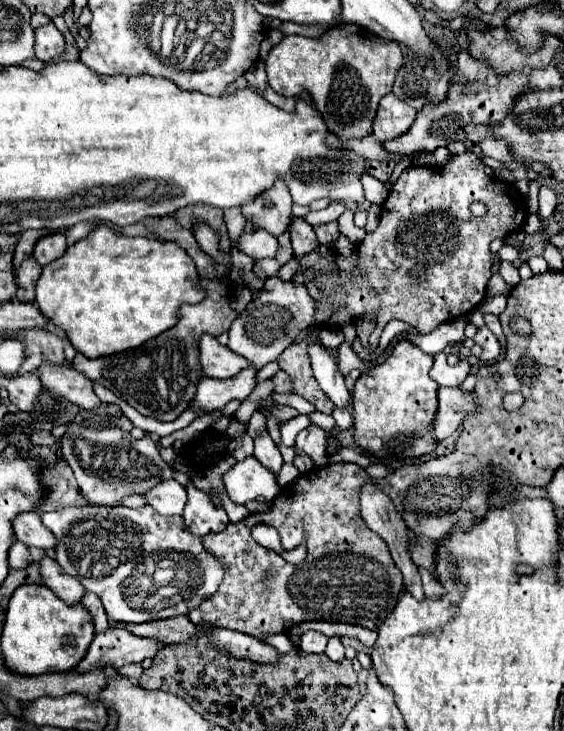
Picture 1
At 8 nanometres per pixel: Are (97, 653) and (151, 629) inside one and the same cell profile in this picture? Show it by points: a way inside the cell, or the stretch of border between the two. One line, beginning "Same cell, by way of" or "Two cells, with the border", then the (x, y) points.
Two cells, with the border (111, 625), (116, 628), (123, 628), (136, 636), (155, 638), (164, 644)

